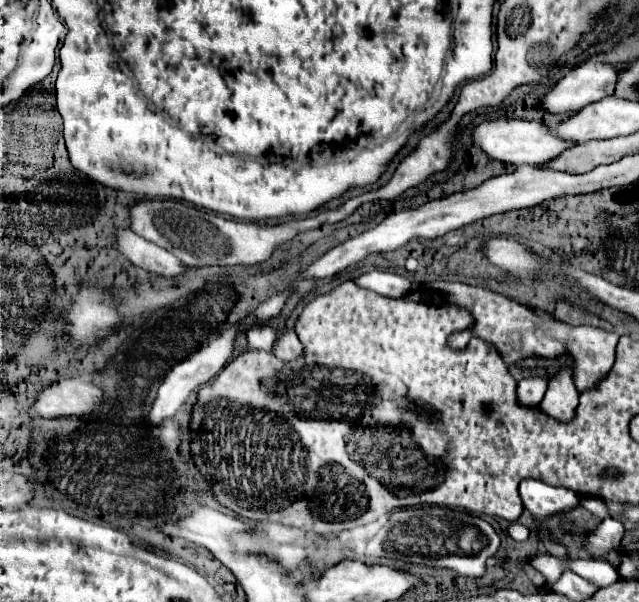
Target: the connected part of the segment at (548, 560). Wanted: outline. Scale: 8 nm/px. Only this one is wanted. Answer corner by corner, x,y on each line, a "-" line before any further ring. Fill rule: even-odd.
540,555
540,557
534,557
532,559
532,565
546,577
546,583
552,585
556,583
556,577
562,573
564,569
564,563
560,563
556,557
552,555
-
558,573
558,575
556,575

